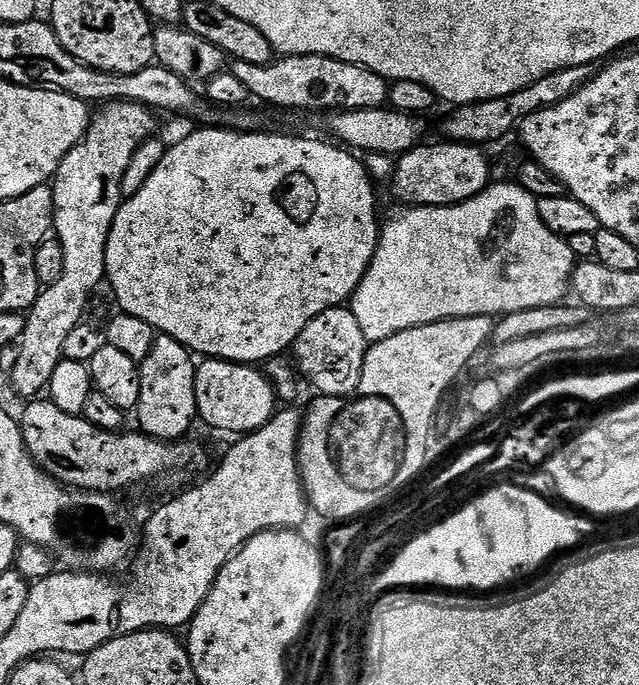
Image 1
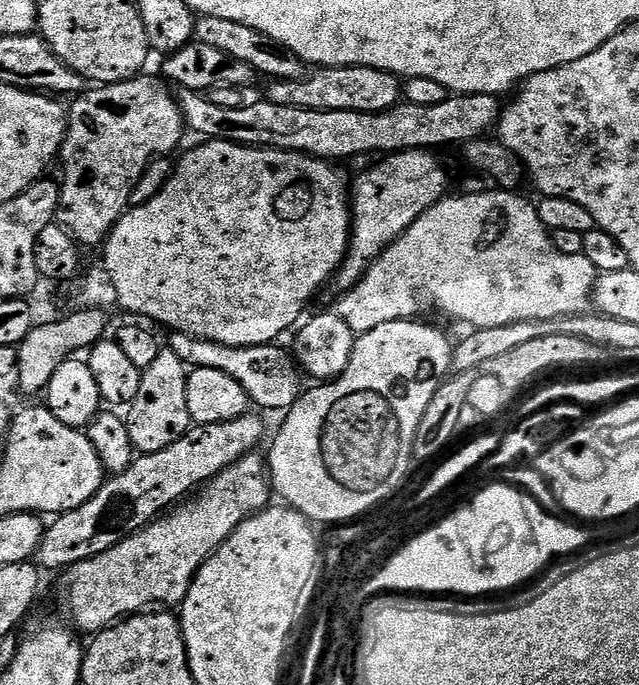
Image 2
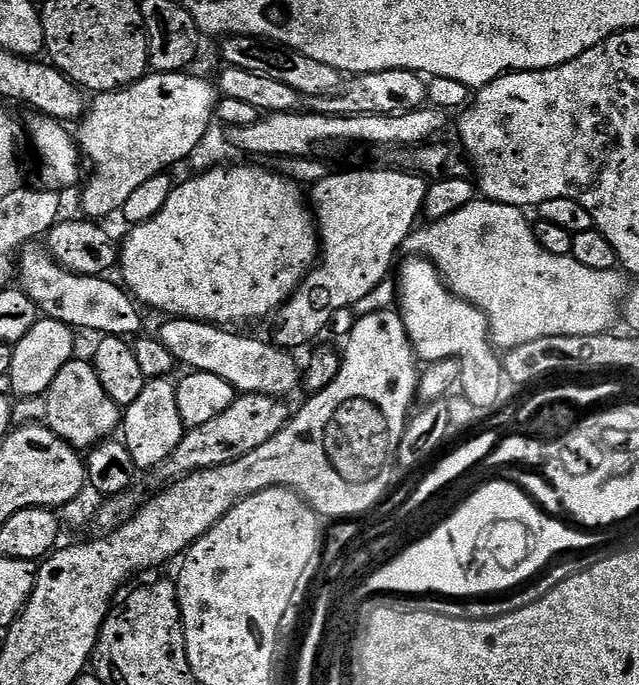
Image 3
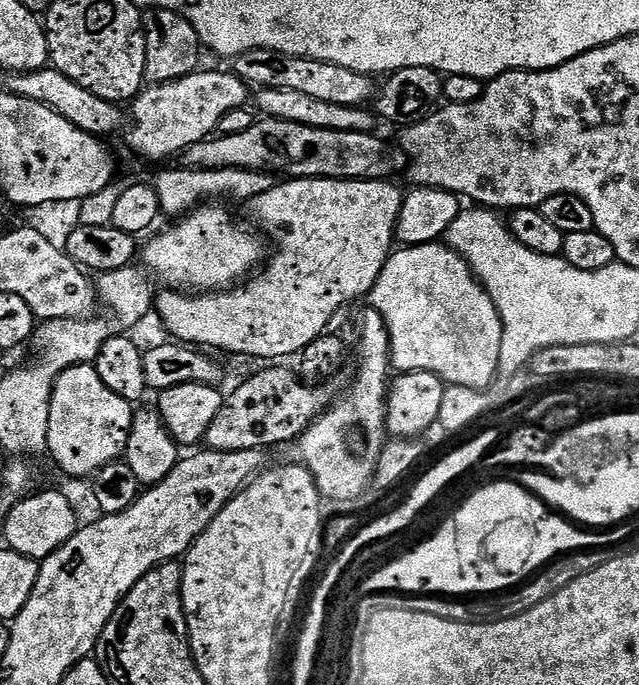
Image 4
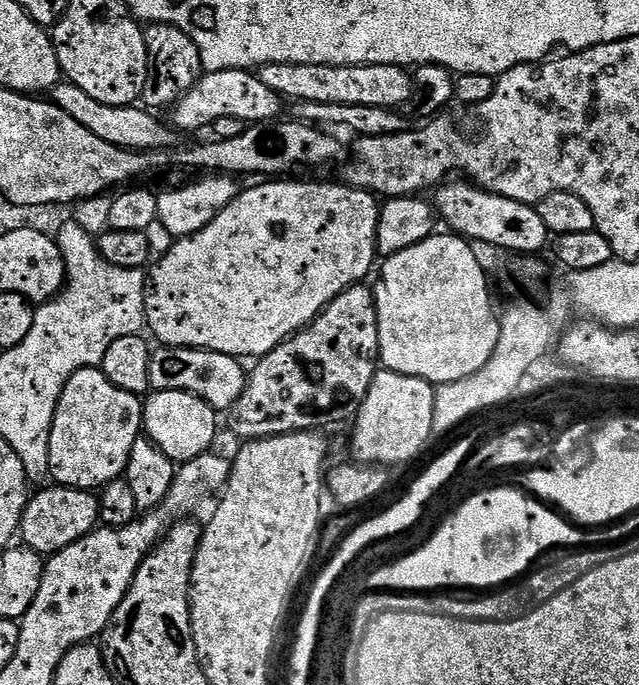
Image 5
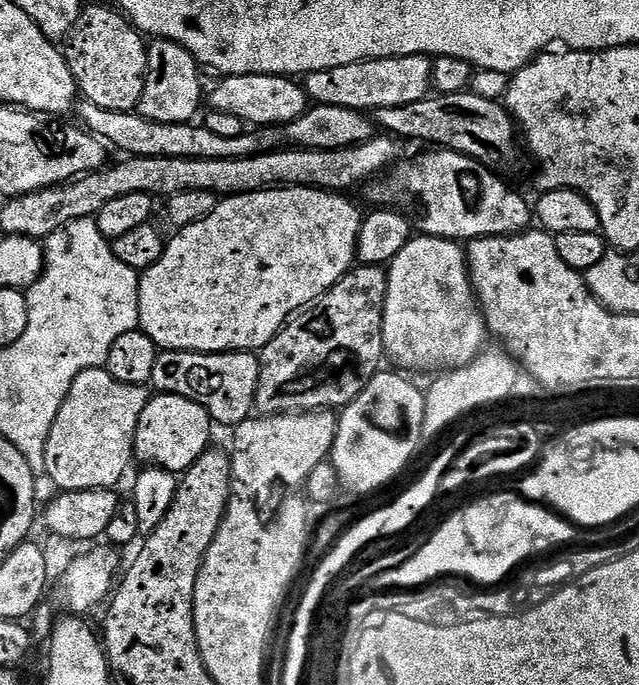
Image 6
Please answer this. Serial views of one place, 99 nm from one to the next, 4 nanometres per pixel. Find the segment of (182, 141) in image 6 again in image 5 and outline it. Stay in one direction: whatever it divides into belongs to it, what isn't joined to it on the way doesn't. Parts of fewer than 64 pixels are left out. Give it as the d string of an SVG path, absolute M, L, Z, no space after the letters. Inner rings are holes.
M61 82L51 89L50 100L62 110L66 110L66 114L70 114L70 118L74 118L74 122L82 122L82 126L86 126L86 130L90 130L90 134L102 138L102 142L110 142L110 146L122 146L132 152L177 147L177 133L167 123L164 125L156 117L159 115L153 114L147 107L130 104L106 106L106 102L98 102L98 98L90 98L90 94L86 94L86 90L67 82Z

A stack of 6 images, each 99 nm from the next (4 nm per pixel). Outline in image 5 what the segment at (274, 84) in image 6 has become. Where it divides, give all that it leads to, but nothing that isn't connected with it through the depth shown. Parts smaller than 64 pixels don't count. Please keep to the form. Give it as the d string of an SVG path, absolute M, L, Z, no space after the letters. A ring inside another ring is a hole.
M239 68L238 70L222 70L221 72L209 72L201 75L196 81L196 85L185 96L180 97L171 109L171 123L175 125L181 133L196 132L199 128L204 130L211 129L214 122L218 122L218 118L242 118L245 125L249 124L267 124L279 117L280 104L282 98L270 86L266 86L266 82L260 80L259 75L253 74L251 71Z

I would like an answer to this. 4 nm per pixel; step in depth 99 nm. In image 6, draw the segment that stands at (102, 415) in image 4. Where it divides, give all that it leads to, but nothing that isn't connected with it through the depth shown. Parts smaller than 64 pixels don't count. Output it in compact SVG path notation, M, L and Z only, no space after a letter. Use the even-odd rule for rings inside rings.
M91 368L70 386L62 410L58 410L46 442L45 470L47 479L57 484L60 492L81 492L99 488L115 489L128 472L128 460L136 446L138 418L146 410L150 392L143 384L118 382L104 368Z

